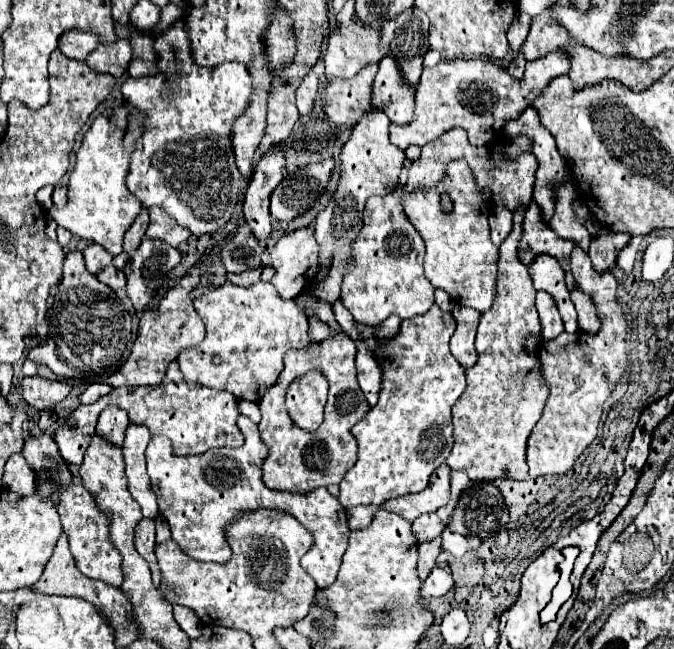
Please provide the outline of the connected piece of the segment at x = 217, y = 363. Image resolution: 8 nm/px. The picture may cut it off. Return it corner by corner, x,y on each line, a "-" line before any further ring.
231,281
223,283
215,291
209,291
193,301
195,311
203,319
207,327
205,341
199,347
183,349
179,353
179,367
187,381
193,381
197,385
205,385
211,389
223,389
233,393
237,399
249,399
259,401
263,393
277,381
279,373
283,371
283,355
287,349
301,349
311,343
307,335
307,317
299,311
293,299
279,297
277,289
273,289
273,283
255,283
249,289
243,289

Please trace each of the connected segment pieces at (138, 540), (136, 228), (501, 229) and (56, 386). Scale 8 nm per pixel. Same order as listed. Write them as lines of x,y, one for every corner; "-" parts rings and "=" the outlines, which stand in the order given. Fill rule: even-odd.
145,517
145,519
139,521
137,531
135,531
135,549
137,549
137,553
149,563
153,583
158,588
162,574
159,565
157,565
157,557
155,557
155,553
153,553
155,545
157,545
157,543
155,543
155,519
=
143,209
137,215
135,223
129,227
129,231
125,233
125,239
123,239
123,251
125,253
133,253
141,245
141,239
147,231
147,225
149,225
149,215
147,215
147,209
=
495,207
489,216
491,241
499,247
499,243
511,233
513,229
513,213
506,207
=
39,375
25,377
21,381
21,387
23,387
23,399
37,409
49,409
61,403
71,393
71,385
67,381
49,381

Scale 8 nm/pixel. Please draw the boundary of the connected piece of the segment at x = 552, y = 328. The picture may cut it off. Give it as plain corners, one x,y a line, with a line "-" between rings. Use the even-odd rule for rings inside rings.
537,291
537,311
543,325
543,339
553,339
563,331
563,321
557,311
555,299
547,291

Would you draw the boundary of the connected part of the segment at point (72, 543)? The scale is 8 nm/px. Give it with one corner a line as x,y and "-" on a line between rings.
75,473
73,475
73,485
67,487
65,491
61,491
59,495
59,517
61,517
61,525
69,537
69,549
71,555
75,559
77,569
91,577
91,579
99,579
105,581
107,585
119,587
123,581
123,573
121,573
121,557
117,553
117,549
113,549
111,541
109,541
109,519
95,507
93,497
89,495
89,491
81,485
81,477

